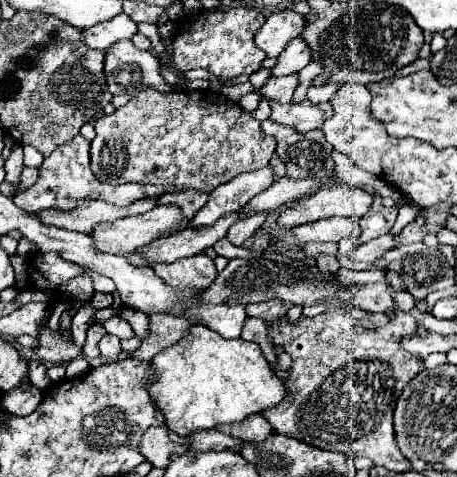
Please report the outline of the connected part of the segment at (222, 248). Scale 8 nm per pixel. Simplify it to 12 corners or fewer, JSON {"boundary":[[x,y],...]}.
{"boundary":[[227,239],[217,241],[213,247],[219,256],[228,260],[251,259],[252,251],[235,247]]}

